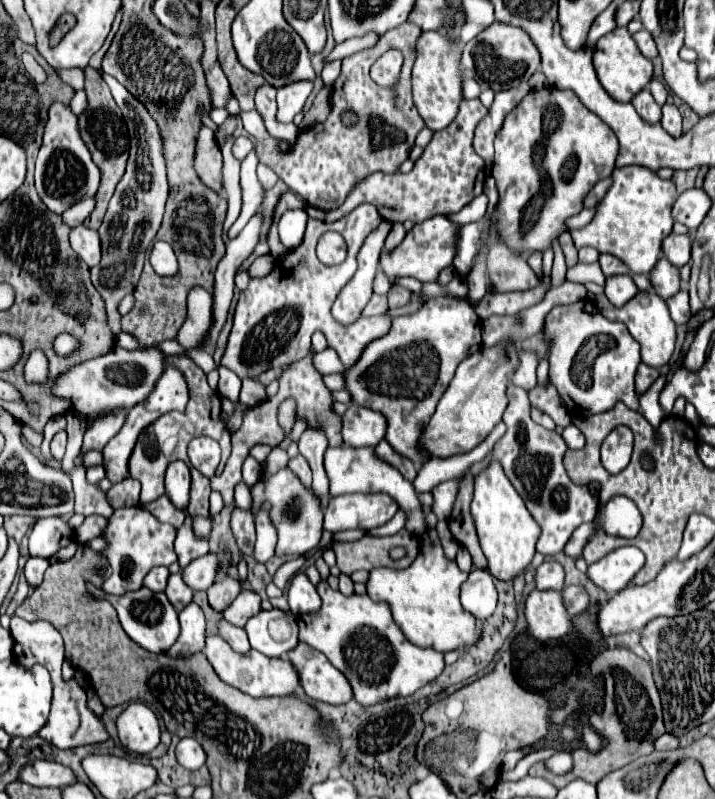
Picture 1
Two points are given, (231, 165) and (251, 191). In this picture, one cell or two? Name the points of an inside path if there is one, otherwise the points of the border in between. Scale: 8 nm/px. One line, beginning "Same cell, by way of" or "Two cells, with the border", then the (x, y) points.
Two cells, with the border (231, 239), (228, 238), (228, 230), (238, 220), (238, 216), (240, 216), (242, 211), (241, 161)

